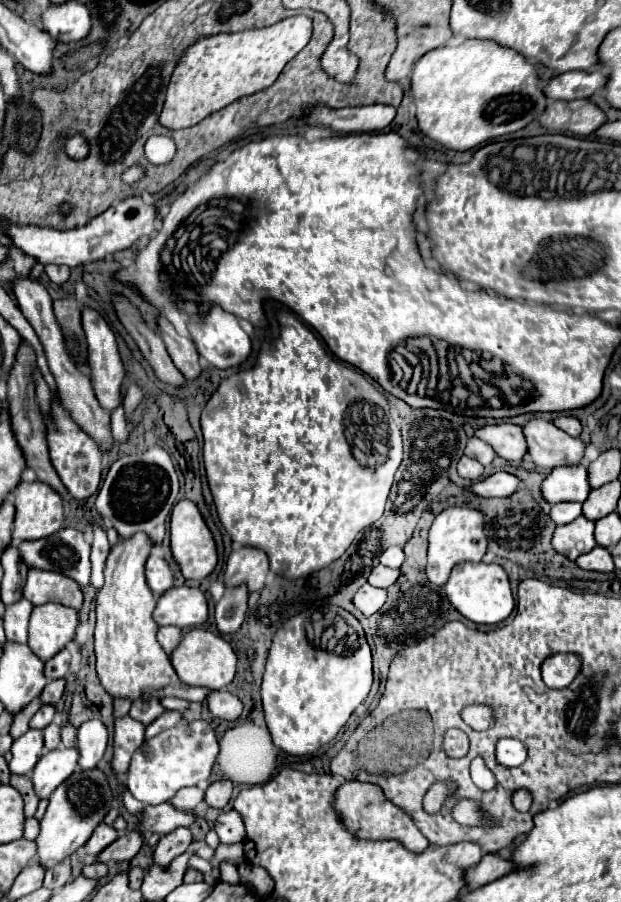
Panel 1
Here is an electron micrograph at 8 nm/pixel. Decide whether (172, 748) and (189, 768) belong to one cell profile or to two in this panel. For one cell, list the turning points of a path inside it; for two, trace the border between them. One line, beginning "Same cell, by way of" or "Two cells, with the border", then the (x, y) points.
Same cell, by way of (188, 760)

